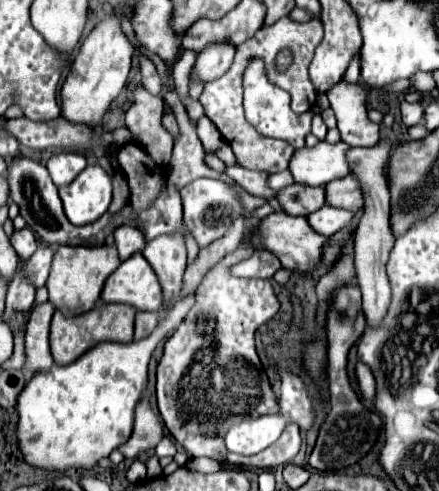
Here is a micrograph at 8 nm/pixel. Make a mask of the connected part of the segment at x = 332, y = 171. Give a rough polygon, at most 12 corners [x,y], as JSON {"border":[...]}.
{"border":[[344,142],[292,154],[296,184],[324,186],[350,174]]}

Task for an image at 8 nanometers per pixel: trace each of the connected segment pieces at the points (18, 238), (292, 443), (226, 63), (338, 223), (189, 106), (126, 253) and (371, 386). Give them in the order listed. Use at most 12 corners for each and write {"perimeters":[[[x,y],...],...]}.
{"perimeters":[[[30,228],[12,232],[12,246],[26,262],[36,252]],[[288,424],[262,454],[244,466],[280,468],[300,450],[300,432]],[[228,42],[204,48],[190,72],[196,82],[220,78],[236,48]],[[324,206],[308,216],[322,236],[346,228],[354,214]],[[187,97],[182,104],[191,119],[198,121],[204,116],[199,101]],[[132,226],[114,232],[120,260],[144,250],[144,236]],[[356,362],[356,380],[366,402],[376,394],[370,368]]]}

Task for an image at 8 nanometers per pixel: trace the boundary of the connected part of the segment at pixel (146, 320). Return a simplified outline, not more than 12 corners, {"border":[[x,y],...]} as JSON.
{"border":[[138,312],[134,340],[142,340],[158,326],[156,312]]}

